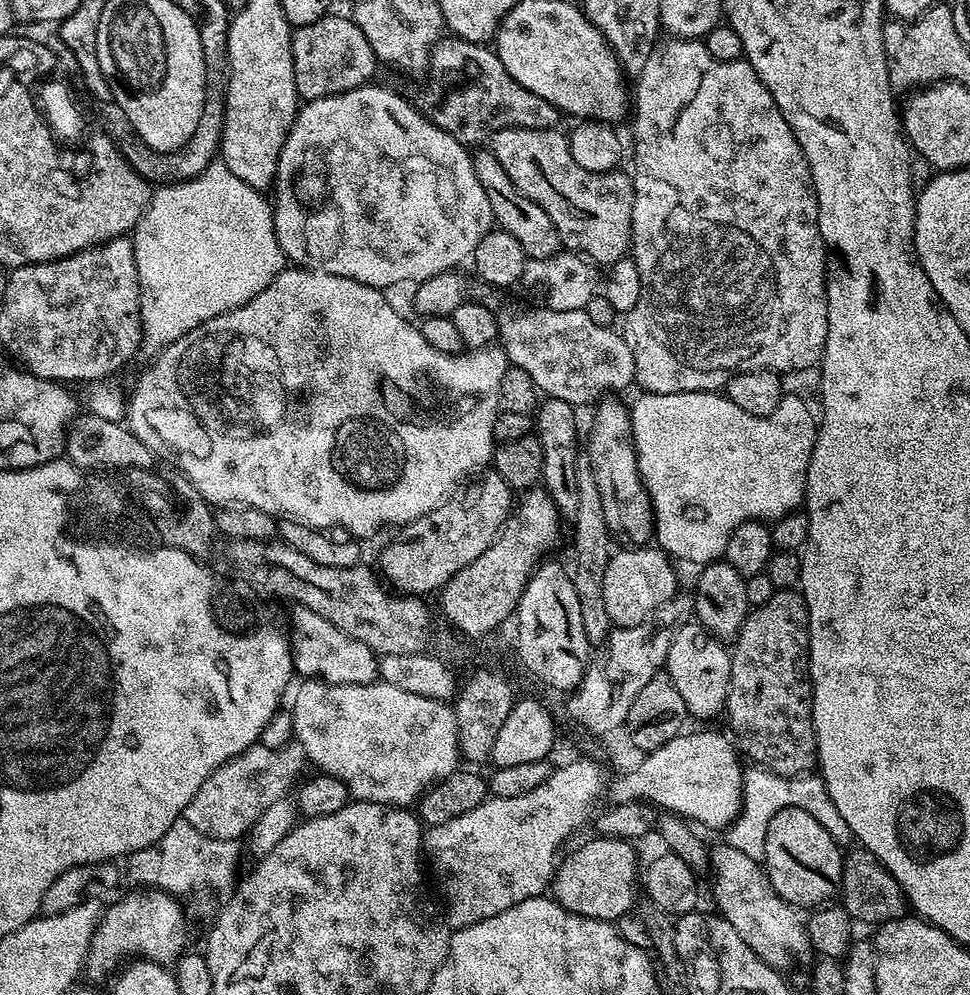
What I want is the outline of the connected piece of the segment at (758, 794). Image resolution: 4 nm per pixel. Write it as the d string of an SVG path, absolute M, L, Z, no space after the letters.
M759 766L745 767L743 779L740 812L726 829L728 835L726 843L734 846L734 850L742 850L746 858L763 861L764 835L770 826L770 818L774 818L774 814L778 814L778 810L783 808L806 810L806 814L814 814L814 818L818 818L818 823L826 826L830 838L834 838L837 844L848 846L853 843L854 837L850 826L846 826L846 818L838 814L838 806L834 806L834 798L830 798L823 780L813 778L813 780L805 779L803 782L798 782L795 776L779 776Z

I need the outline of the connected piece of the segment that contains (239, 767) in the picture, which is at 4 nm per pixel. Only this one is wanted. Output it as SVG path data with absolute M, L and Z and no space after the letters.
M293 742L281 748L251 744L242 754L230 758L190 798L184 807L183 817L200 834L212 839L240 840L252 831L253 824L266 814L274 802L285 795L284 792L296 780L300 767L305 767L306 757L299 744Z

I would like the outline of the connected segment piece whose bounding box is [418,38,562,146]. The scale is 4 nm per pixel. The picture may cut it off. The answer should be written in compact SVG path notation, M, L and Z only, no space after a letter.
M455 38L441 39L432 50L430 68L440 79L440 92L436 88L426 89L418 99L418 107L459 144L473 146L483 140L485 143L503 128L554 128L561 123L560 111L514 82L491 47Z

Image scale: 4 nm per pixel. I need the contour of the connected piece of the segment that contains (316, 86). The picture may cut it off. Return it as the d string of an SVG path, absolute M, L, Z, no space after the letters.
M347 15L323 16L318 22L296 28L292 34L294 82L301 101L321 100L334 94L363 88L378 69L378 61L366 34Z

